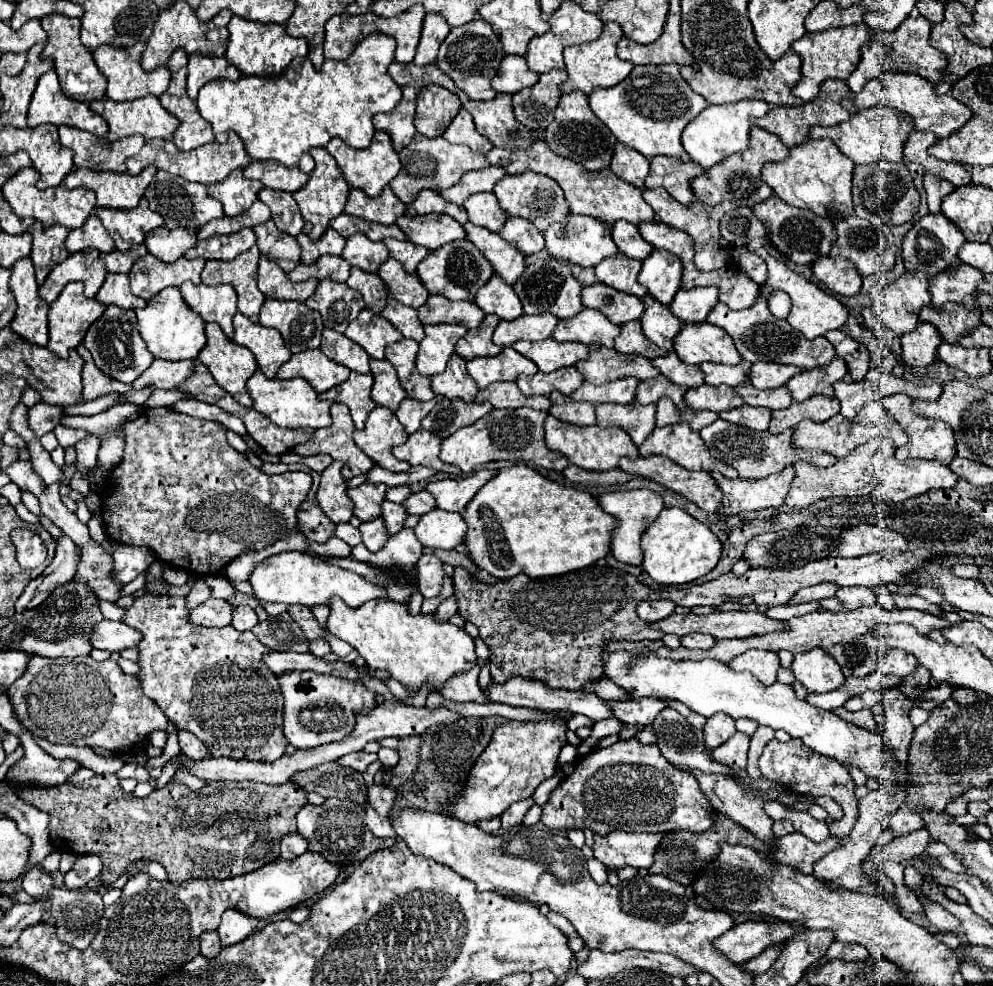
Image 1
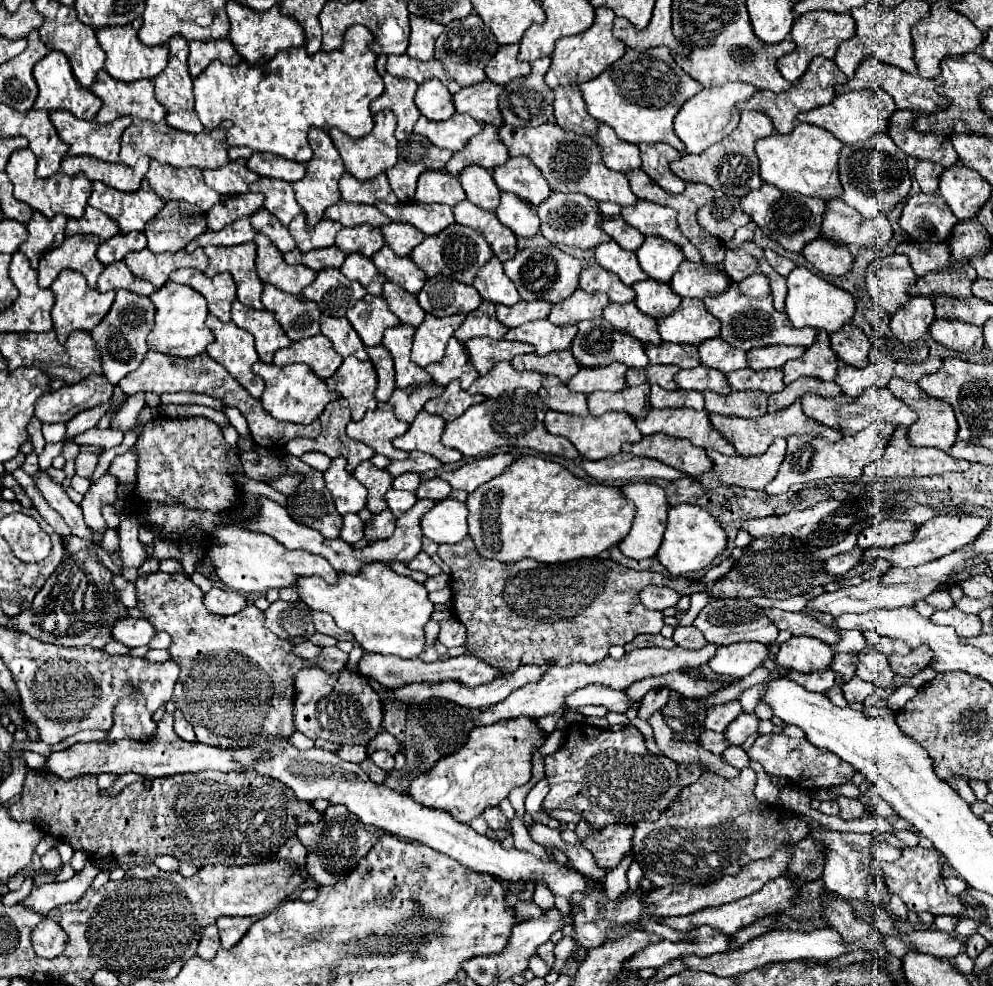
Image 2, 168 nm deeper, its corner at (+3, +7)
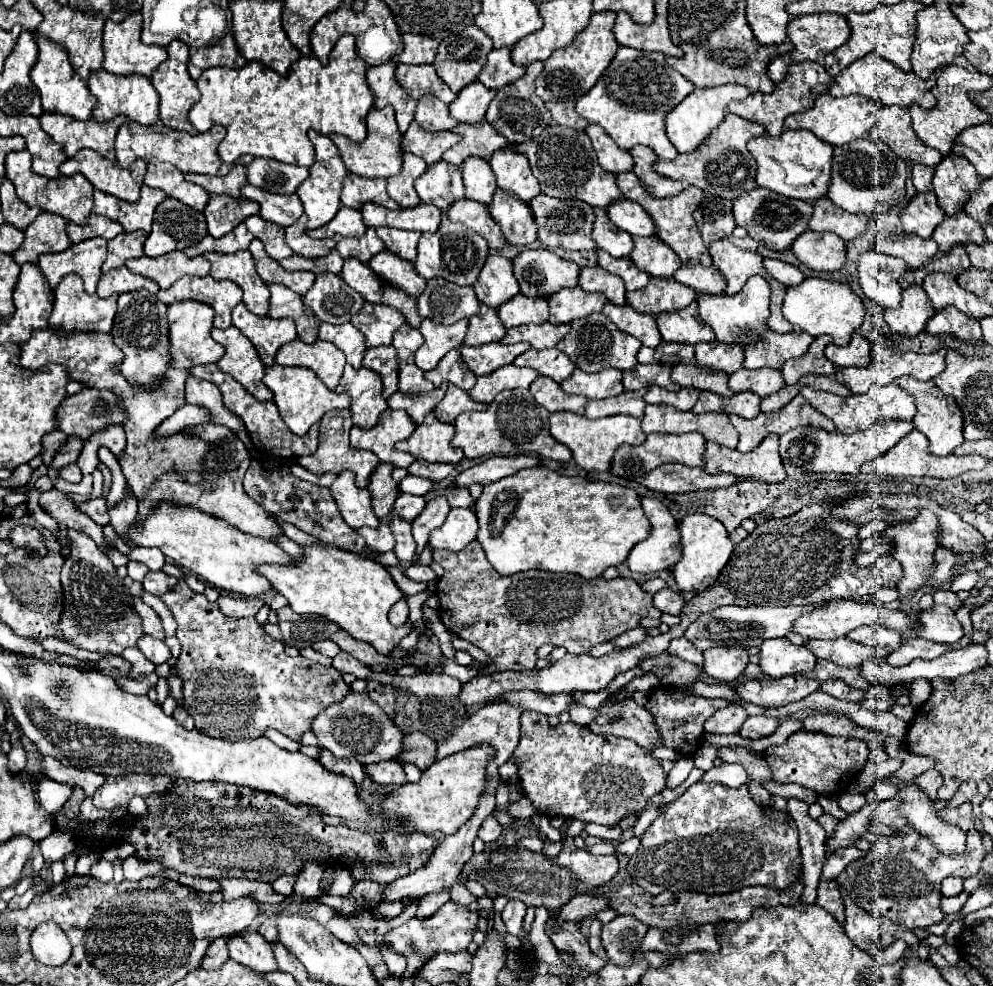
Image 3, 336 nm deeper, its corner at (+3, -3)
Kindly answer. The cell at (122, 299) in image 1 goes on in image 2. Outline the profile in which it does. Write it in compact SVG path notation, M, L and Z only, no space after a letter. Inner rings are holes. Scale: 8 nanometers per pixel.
M124 260L104 266L104 272L98 278L98 290L100 292L118 290L118 288L124 288L124 290L130 290L130 292L136 292L136 294L142 294L142 296L150 296L156 290L154 284L148 284L146 280L132 276L132 272L124 264Z

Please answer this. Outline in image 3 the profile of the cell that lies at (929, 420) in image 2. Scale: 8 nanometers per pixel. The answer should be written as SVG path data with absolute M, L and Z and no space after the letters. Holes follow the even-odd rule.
M904 376L904 378L898 378L896 384L902 390L906 390L908 394L912 394L914 400L916 400L918 414L914 416L912 424L916 426L918 432L922 432L928 438L928 452L932 452L936 456L952 454L952 450L964 442L964 436L962 436L962 414L960 414L960 408L956 406L956 402L952 402L952 398L948 398L946 394L940 394L940 390L936 390L932 386L932 382L918 382L916 378Z

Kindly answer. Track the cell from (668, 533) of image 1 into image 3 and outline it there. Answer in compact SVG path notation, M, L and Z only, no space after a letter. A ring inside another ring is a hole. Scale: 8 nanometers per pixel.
M688 514L678 522L678 528L680 528L680 536L682 536L682 540L680 540L682 542L682 558L672 568L672 574L674 574L676 584L682 592L698 594L716 582L720 570L730 560L734 544L728 538L728 532L722 526L722 522L718 522L712 516Z

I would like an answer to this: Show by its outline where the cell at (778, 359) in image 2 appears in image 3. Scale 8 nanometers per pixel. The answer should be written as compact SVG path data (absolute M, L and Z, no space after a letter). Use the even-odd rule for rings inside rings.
M768 330L768 334L764 334L764 338L756 346L744 348L744 354L746 354L744 368L748 368L748 370L754 370L754 368L780 370L786 360L804 356L808 352L812 340L814 338L804 332L778 334L774 330Z

